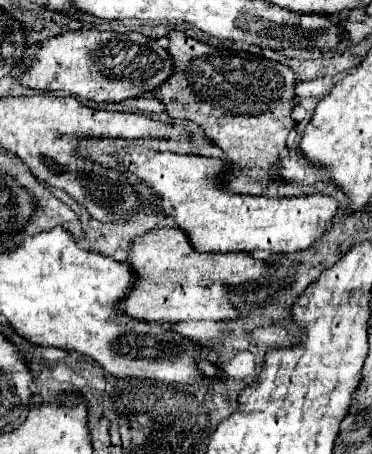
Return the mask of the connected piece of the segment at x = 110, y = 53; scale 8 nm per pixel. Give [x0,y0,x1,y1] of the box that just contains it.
[22,29,172,103]

